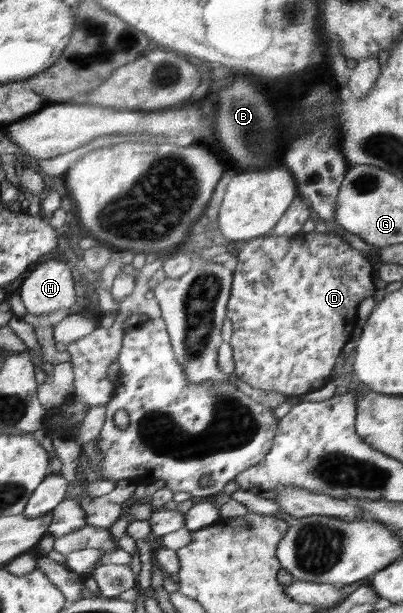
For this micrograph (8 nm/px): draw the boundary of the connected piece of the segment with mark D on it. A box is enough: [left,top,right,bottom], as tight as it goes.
[227,230,374,397]

